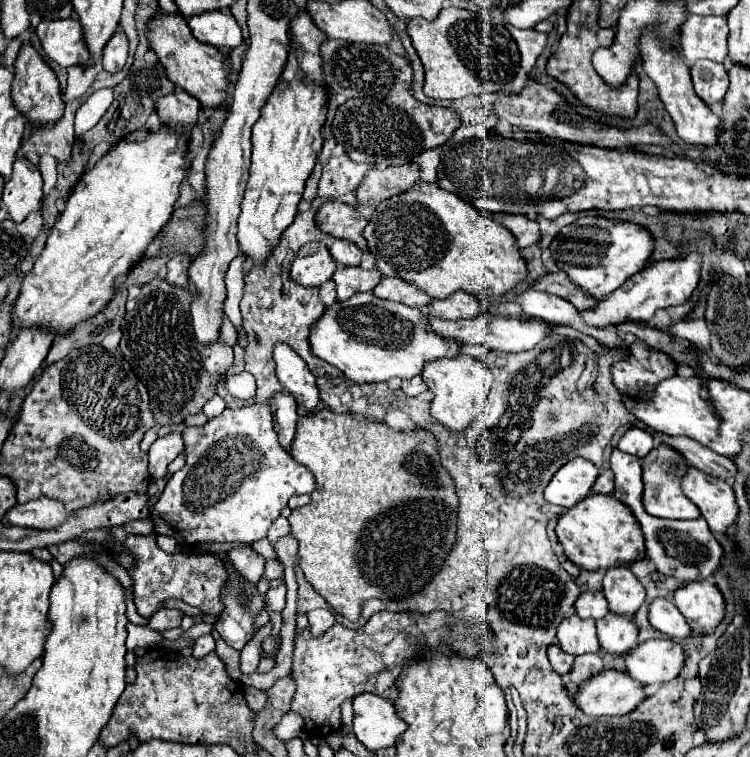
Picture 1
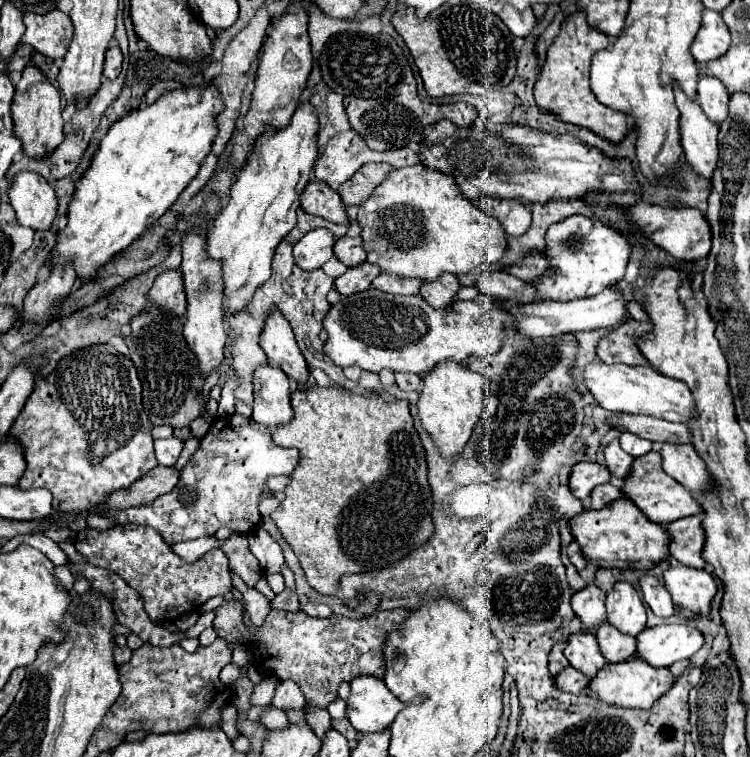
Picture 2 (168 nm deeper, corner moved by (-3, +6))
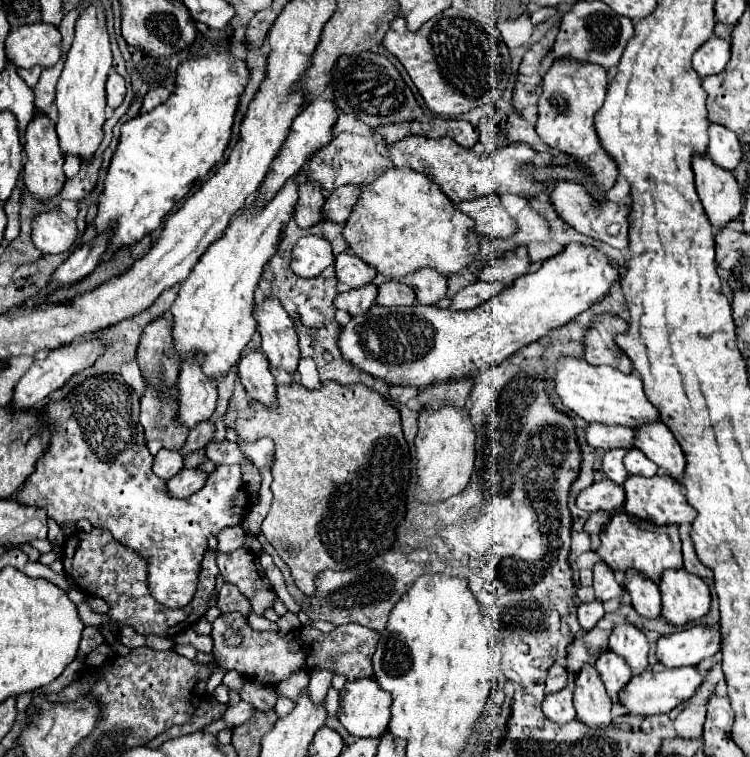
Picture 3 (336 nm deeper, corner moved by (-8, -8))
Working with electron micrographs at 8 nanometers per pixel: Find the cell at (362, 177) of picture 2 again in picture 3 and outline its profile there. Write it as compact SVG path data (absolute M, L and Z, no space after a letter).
M361 185L339 187L337 191L333 191L327 197L327 201L323 205L323 217L333 223L347 223L359 197L361 197Z

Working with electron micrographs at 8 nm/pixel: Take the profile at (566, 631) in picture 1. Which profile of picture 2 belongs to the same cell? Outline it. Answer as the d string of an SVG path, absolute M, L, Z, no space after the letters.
M578 631L576 635L572 635L568 639L568 645L564 649L564 655L568 659L568 663L582 671L590 681L596 677L596 673L600 669L606 667L606 661L598 649L598 641L594 637L594 633L586 633L586 631Z

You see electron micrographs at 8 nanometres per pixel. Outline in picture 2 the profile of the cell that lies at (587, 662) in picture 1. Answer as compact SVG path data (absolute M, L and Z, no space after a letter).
M570 665L554 677L554 685L556 689L560 691L566 691L566 693L572 693L572 695L578 695L584 687L586 687L588 681L584 681L584 675L582 673L576 673Z

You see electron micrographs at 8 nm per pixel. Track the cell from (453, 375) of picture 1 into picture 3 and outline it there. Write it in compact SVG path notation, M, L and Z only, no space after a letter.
M447 403L441 405L439 411L421 409L415 447L417 447L417 467L419 467L417 483L421 489L417 497L421 501L435 503L467 487L475 463L475 431L467 407L453 407Z

